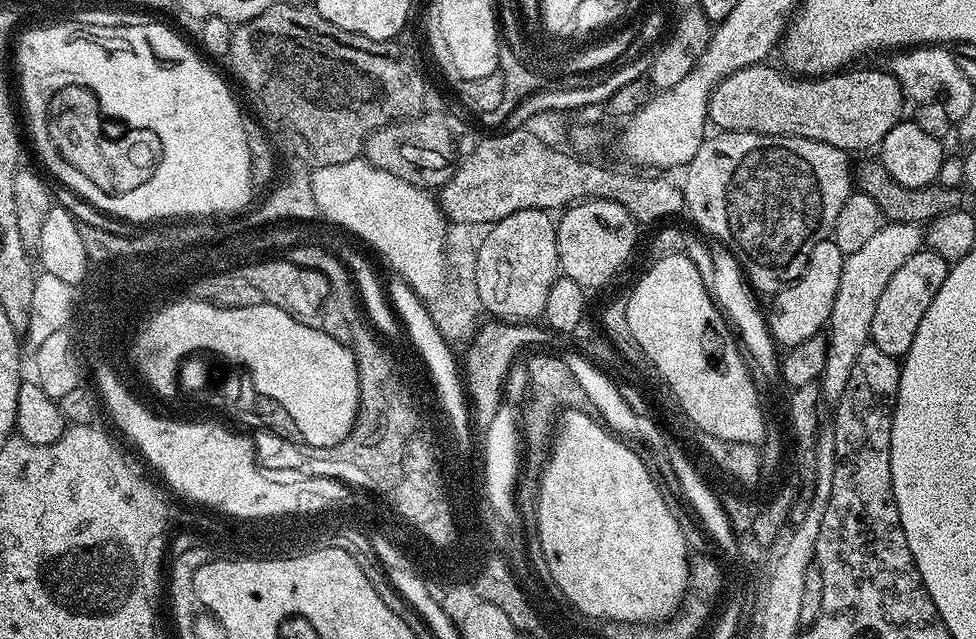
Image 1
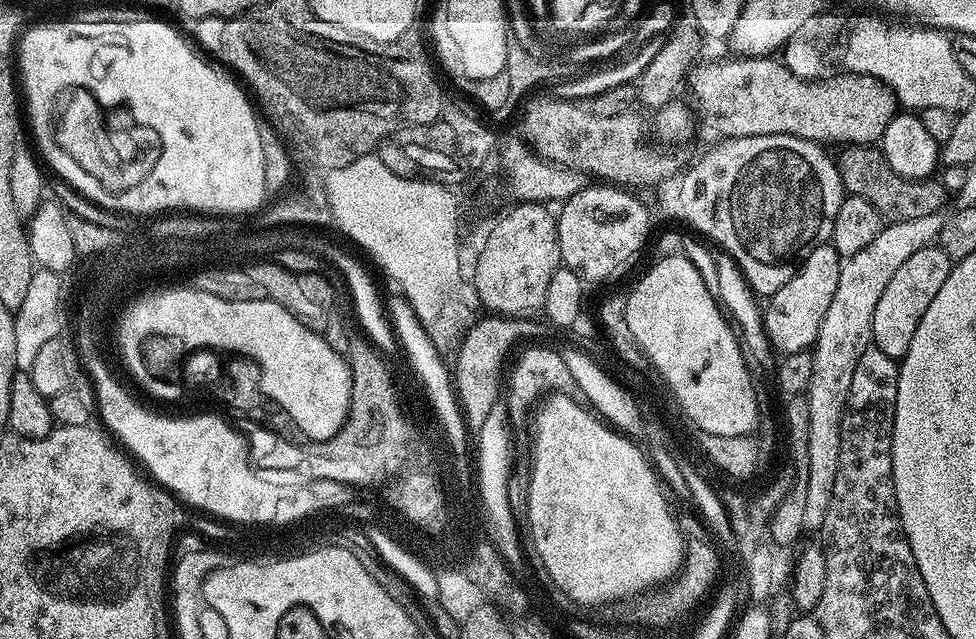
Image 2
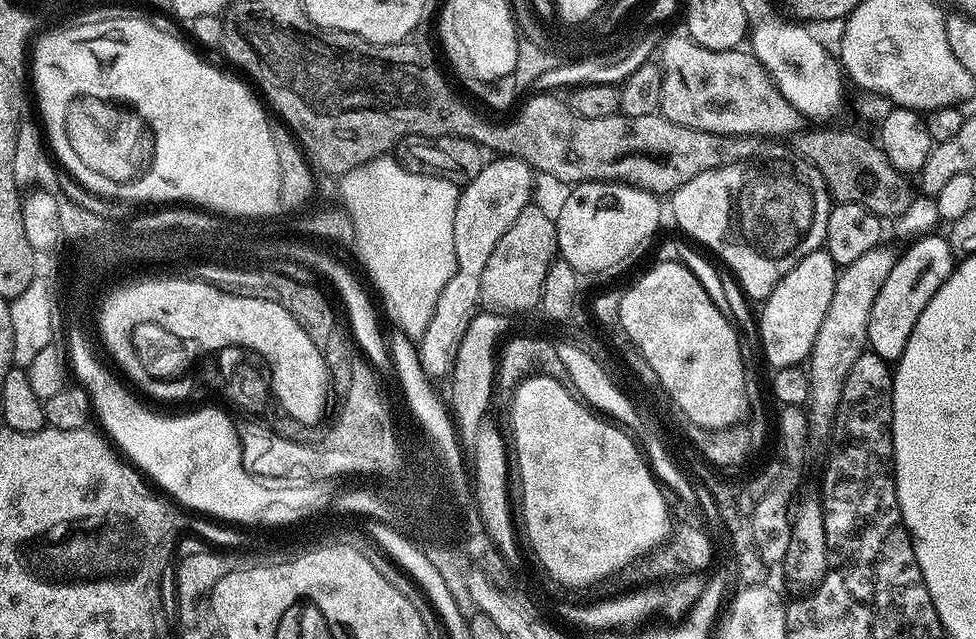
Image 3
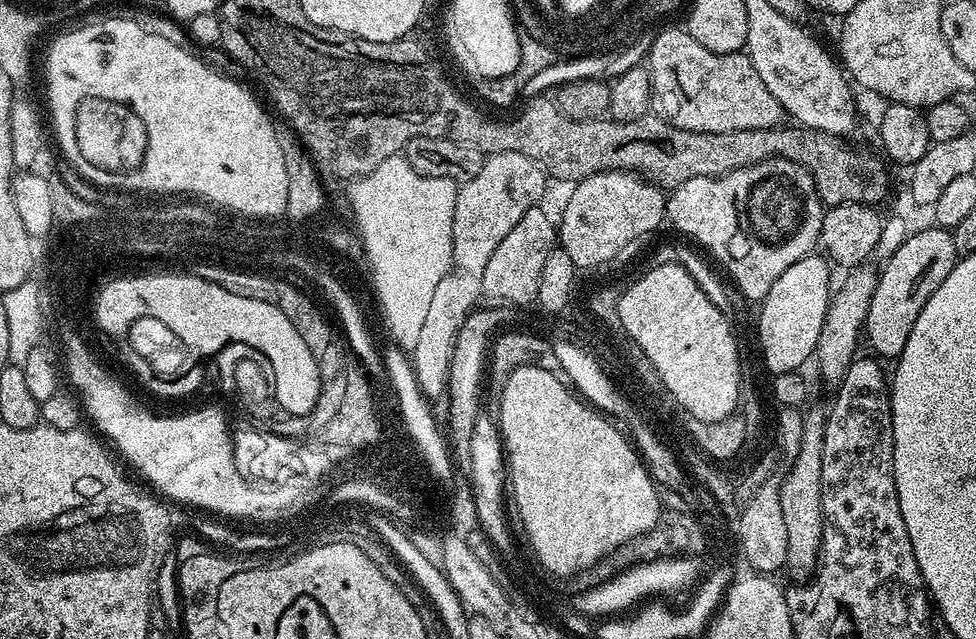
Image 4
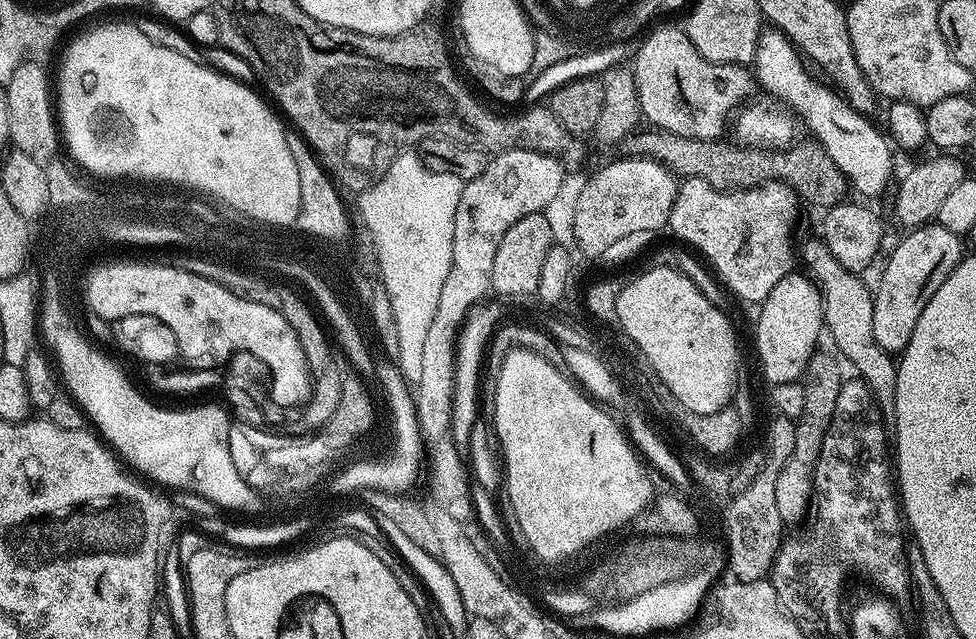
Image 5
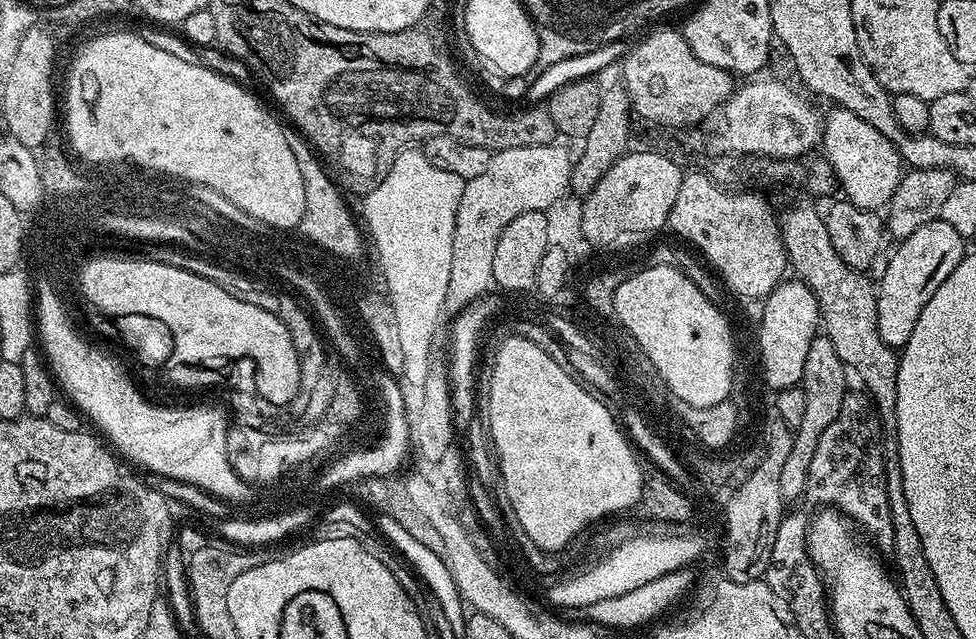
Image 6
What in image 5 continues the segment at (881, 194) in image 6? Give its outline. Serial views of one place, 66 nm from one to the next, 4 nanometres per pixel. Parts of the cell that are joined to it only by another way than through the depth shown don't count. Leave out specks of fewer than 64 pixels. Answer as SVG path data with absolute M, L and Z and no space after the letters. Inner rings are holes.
M761 31L756 47L754 76L759 87L761 84L770 95L789 104L804 119L805 126L813 132L811 135L814 140L825 148L855 190L857 188L864 196L878 195L892 176L893 149L889 137L881 129L880 133L868 121L869 117L865 113L855 112L835 87L827 83L819 84L808 73L809 65L805 57L783 32L769 31Z

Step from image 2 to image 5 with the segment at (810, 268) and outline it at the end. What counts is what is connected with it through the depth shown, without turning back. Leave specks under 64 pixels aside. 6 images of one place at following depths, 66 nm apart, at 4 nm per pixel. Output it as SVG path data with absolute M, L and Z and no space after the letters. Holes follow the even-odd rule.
M799 270L788 273L774 290L759 305L760 317L756 320L756 352L760 355L760 368L764 371L764 376L768 379L769 385L781 384L782 382L794 382L803 377L808 368L810 358L818 350L816 344L820 340L820 331L825 331L824 320L824 297L821 296L819 285L811 275L803 276Z

